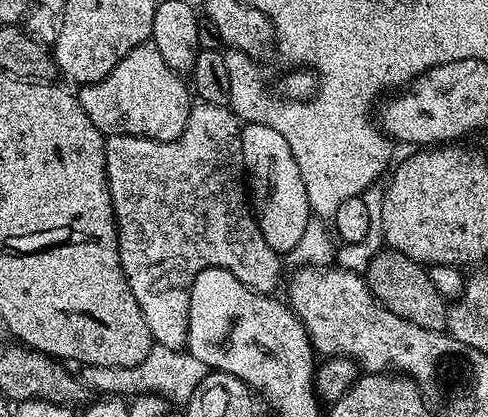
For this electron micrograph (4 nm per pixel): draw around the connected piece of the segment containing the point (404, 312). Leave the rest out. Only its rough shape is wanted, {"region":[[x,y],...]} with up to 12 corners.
{"region":[[385,247],[366,283],[386,310],[447,329],[449,301],[428,268]]}

